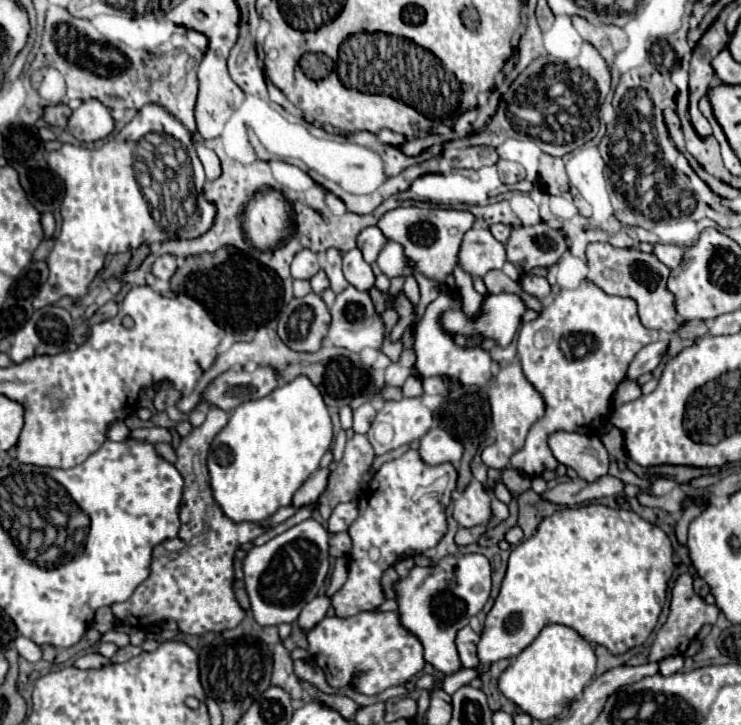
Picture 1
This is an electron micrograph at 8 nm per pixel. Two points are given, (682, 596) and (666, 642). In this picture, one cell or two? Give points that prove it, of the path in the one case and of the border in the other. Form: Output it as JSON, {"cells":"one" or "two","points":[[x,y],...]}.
{"cells":"one","points":[[683,622]]}

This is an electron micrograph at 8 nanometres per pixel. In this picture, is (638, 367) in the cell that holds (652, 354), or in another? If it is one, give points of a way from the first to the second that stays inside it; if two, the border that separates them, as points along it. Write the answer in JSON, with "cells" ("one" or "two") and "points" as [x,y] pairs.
{"cells":"one","points":[[644,358]]}

